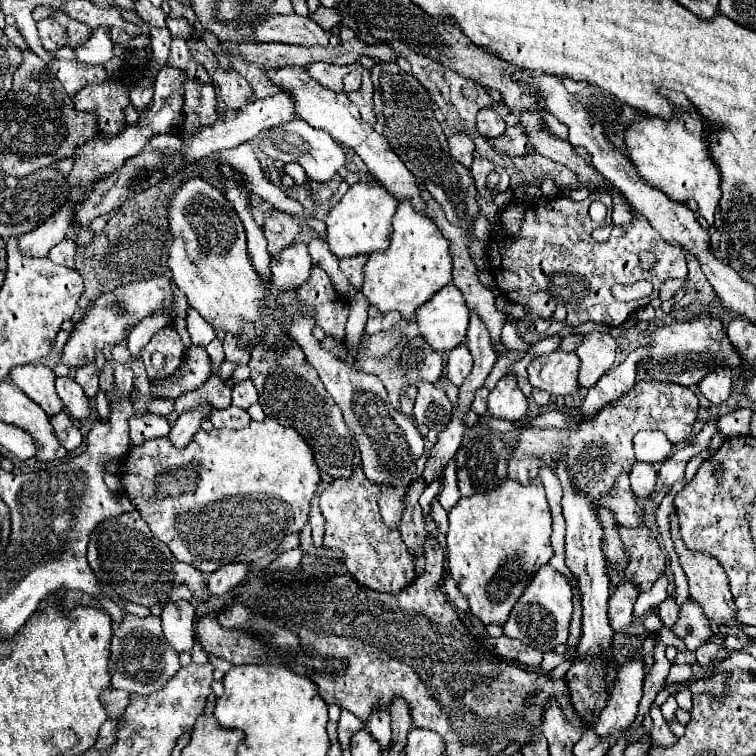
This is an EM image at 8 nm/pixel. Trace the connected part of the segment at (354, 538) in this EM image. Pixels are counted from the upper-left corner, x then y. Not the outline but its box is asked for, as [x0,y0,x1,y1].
[319,468,415,594]

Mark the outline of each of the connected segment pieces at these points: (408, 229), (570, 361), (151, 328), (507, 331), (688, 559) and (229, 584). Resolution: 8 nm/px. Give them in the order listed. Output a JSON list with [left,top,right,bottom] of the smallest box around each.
[[361,200,453,320],[527,350,579,396],[128,308,169,360],[501,318,529,350],[669,512,735,622],[207,564,247,596]]

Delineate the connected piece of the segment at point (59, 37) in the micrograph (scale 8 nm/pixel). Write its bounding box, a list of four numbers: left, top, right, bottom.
[41,18,67,52]

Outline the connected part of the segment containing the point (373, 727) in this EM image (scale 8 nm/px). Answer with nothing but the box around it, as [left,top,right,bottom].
[367,708,391,748]

